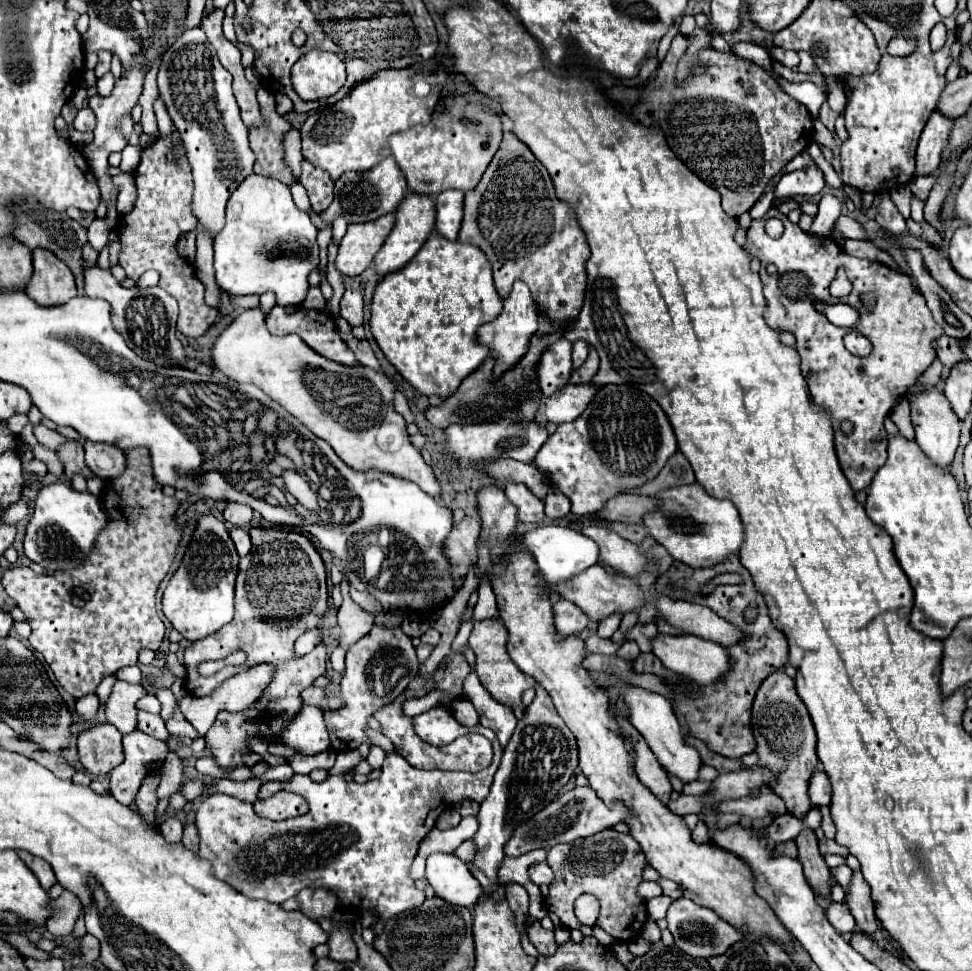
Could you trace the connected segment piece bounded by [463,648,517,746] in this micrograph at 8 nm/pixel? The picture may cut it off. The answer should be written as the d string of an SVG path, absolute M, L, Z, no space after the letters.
M467 648L469 652L467 654L467 662L471 664L471 674L465 678L463 682L463 692L465 692L465 698L475 706L477 714L479 714L479 722L487 728L491 728L501 746L505 746L515 731L517 725L517 719L514 716L511 708L505 708L503 704L497 704L497 700L493 700L489 696L489 692L485 692L485 688L481 686L477 674L473 672L473 664L475 664L475 654L471 648Z

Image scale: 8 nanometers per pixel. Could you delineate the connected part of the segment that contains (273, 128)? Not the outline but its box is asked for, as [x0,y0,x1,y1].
[249,88,295,186]

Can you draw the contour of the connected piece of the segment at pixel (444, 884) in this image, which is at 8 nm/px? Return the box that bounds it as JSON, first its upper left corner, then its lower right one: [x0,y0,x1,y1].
[427,854,483,906]

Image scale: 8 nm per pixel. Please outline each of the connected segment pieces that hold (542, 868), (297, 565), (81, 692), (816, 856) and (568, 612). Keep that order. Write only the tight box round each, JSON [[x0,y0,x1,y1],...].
[[529,862,553,886],[185,528,327,766],[1,448,183,700],[797,828,829,900],[553,598,589,636]]

